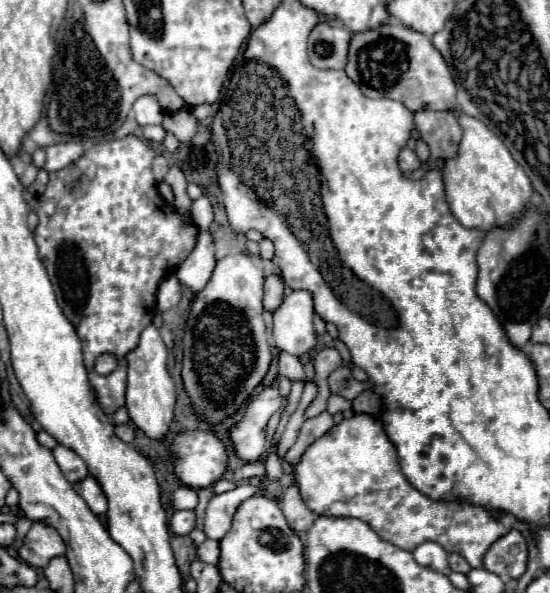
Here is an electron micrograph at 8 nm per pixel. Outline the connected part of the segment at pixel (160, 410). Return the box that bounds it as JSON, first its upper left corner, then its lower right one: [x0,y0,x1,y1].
[126,324,176,440]

